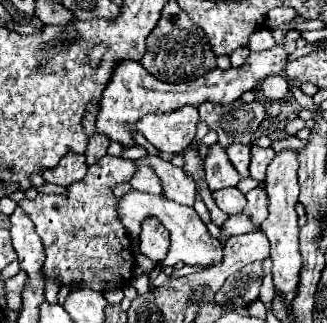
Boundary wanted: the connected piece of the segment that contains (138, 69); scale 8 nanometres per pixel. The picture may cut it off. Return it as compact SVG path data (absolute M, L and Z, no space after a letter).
M275 46L271 50L259 52L259 54L249 54L247 60L243 62L243 66L239 68L229 68L229 70L209 70L203 76L199 76L197 80L191 82L183 82L183 84L169 84L169 82L161 82L155 76L151 76L149 72L145 72L145 68L135 62L135 60L121 60L117 62L117 66L113 68L113 74L103 90L101 96L101 110L97 116L97 132L109 136L111 140L121 142L123 146L133 146L133 138L127 132L125 124L135 126L135 122L149 114L165 114L165 112L173 112L185 104L191 106L199 106L203 102L217 102L217 104L231 104L233 100L241 98L243 92L253 90L259 80L271 76L271 74L281 74L283 68L287 64L287 52L283 50L283 46Z

